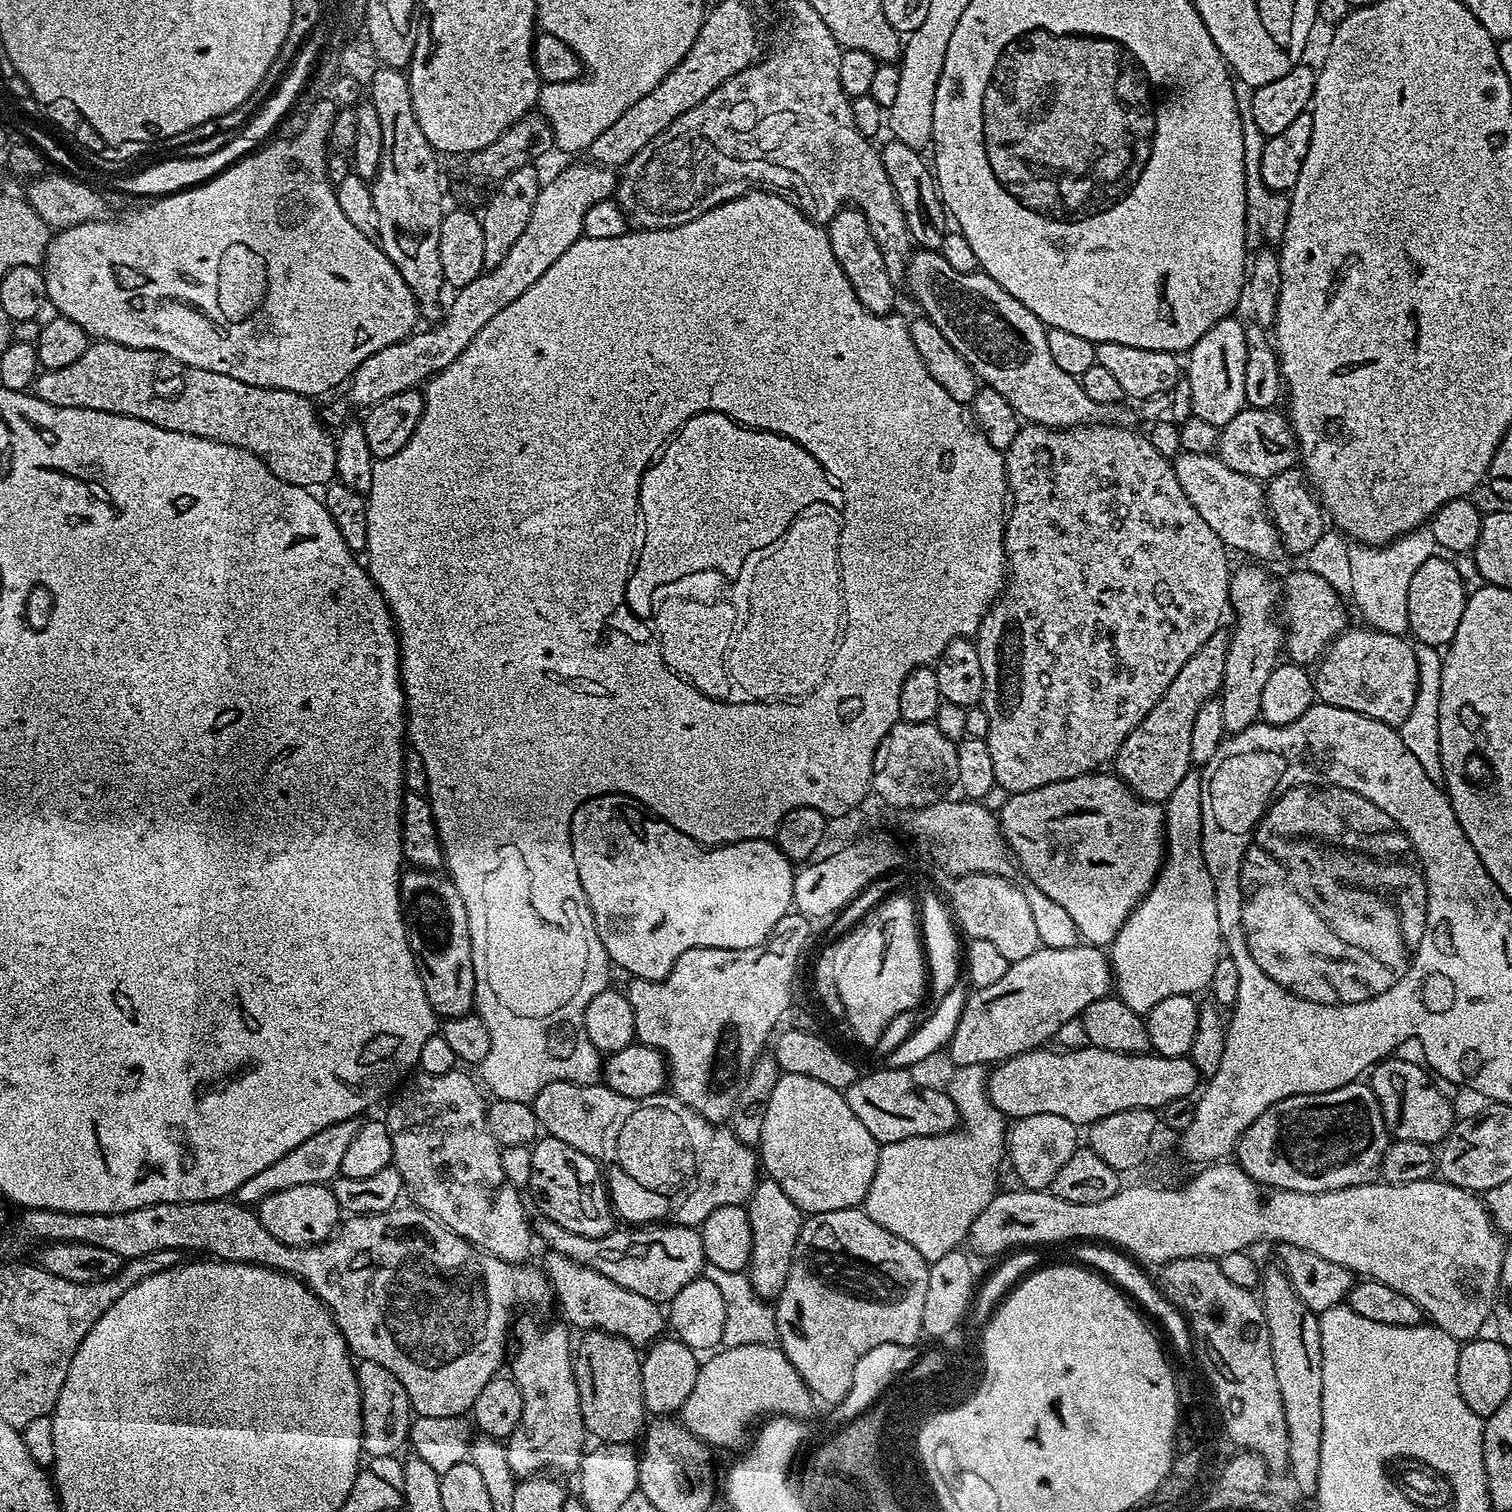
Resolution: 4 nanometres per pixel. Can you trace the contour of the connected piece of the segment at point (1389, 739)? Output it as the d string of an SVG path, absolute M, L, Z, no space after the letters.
M1317 702L1308 707L1306 714L1302 714L1302 718L1289 724L1257 722L1246 730L1231 733L1220 743L1218 750L1214 750L1214 758L1210 758L1210 762L1203 765L1200 785L1202 786L1202 836L1244 836L1248 839L1248 849L1240 871L1242 926L1254 962L1258 962L1266 978L1278 982L1280 992L1288 992L1292 1000L1304 1000L1304 1004L1316 1004L1316 1008L1356 1008L1356 1004L1372 1004L1372 1000L1380 1000L1380 996L1388 996L1392 988L1400 988L1400 984L1408 980L1408 972L1412 972L1412 968L1416 968L1416 960L1420 960L1420 948L1424 948L1424 936L1428 936L1428 904L1432 904L1432 884L1428 884L1428 864L1424 864L1424 856L1420 856L1420 848L1416 848L1416 840L1412 840L1412 836L1460 836L1464 831L1454 814L1452 803L1448 801L1447 791L1437 781L1432 780L1430 774L1426 774L1426 770L1422 770L1418 758L1414 758L1414 754L1406 750L1399 731L1393 725L1383 724L1374 718L1366 718L1366 714L1358 714L1354 710L1342 710L1338 706Z

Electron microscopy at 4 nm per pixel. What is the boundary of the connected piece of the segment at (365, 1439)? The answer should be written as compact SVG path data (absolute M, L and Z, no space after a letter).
M360 1360L355 1365L358 1378L358 1390L362 1398L362 1446L369 1457L378 1455L395 1456L399 1448L409 1443L414 1413L408 1401L406 1390L402 1390L402 1382L386 1370L386 1366L378 1366L378 1362Z

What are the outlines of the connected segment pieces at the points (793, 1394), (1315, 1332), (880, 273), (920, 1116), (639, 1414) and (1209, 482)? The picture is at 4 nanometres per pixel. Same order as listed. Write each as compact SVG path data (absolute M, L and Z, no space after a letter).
M775 1343L742 1345L733 1348L724 1346L713 1351L707 1358L708 1361L705 1359L701 1363L698 1378L694 1378L694 1390L690 1390L690 1398L686 1398L678 1416L699 1440L713 1449L736 1448L745 1439L744 1444L750 1436L748 1427L765 1418L773 1416L808 1418L811 1414L812 1404L814 1405L812 1391L806 1386L798 1370L794 1370L790 1358L786 1358L786 1354Z
M1272 1268L1262 1276L1262 1303L1266 1314L1266 1326L1270 1330L1270 1354L1274 1358L1274 1374L1278 1374L1278 1390L1282 1390L1282 1404L1286 1410L1286 1430L1290 1434L1290 1454L1287 1471L1296 1483L1297 1493L1315 1493L1318 1482L1318 1466L1322 1454L1322 1342L1320 1318L1309 1312L1298 1294L1287 1271Z
M845 206L826 225L830 250L834 250L834 258L842 266L844 277L850 282L858 302L867 312L876 316L887 316L896 304L897 281L890 278L886 271L886 262L882 258L882 250L870 230L867 218L857 208Z
M881 1066L877 1072L861 1075L849 1088L843 1089L850 1110L860 1119L862 1126L870 1130L877 1144L893 1144L915 1136L937 1136L953 1131L961 1123L954 1102L947 1091L919 1084L911 1071L903 1068Z
M588 1330L574 1348L574 1367L578 1398L582 1406L584 1427L589 1437L597 1436L600 1444L632 1444L643 1433L646 1427L646 1409L642 1394L642 1374L640 1373L641 1353L637 1345L626 1342L626 1338L609 1332Z
M1181 451L1179 455L1172 460L1178 486L1186 490L1190 506L1194 506L1194 510L1202 514L1206 526L1210 526L1210 530L1222 538L1225 548L1233 553L1245 552L1248 558L1256 562L1285 559L1284 541L1268 511L1266 488L1261 481L1246 474L1238 474L1238 470L1230 470L1226 462L1211 452L1190 454Z

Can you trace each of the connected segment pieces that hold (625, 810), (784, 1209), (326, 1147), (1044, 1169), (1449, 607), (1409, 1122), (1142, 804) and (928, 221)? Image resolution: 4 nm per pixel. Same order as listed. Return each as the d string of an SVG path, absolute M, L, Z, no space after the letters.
M612 792L608 796L595 796L587 800L572 819L572 853L574 854L574 866L578 866L578 882L582 882L582 890L586 890L588 905L594 918L594 926L598 930L598 938L606 950L609 961L618 966L624 966L630 970L630 974L637 980L665 980L670 970L678 962L678 958L686 950L695 948L729 948L738 950L758 946L767 941L768 935L778 926L782 917L787 916L793 907L792 891L796 881L793 861L782 854L782 850L771 839L743 840L733 844L721 844L719 846L705 846L699 844L694 838L682 834L670 822L661 820L659 816L652 815L645 810L637 800L631 800L629 796L618 792Z
M764 1178L757 1183L754 1194L746 1205L750 1226L752 1227L752 1257L748 1260L746 1273L757 1295L767 1302L775 1301L786 1286L786 1278L792 1269L792 1259L796 1243L800 1237L800 1228L805 1217L799 1206L771 1178Z
M359 1119L343 1120L334 1122L334 1126L326 1126L326 1130L318 1130L318 1134L313 1134L310 1138L306 1138L306 1142L294 1146L290 1154L282 1154L278 1162L273 1162L271 1166L266 1166L266 1170L254 1174L254 1178L246 1178L246 1182L242 1182L242 1186L238 1186L238 1190L234 1193L236 1203L256 1206L270 1194L276 1194L278 1190L288 1190L290 1186L331 1185L340 1175L342 1158L350 1147L350 1138L354 1138L360 1126Z
M1030 1114L1026 1118L1016 1120L1013 1125L1006 1136L1007 1163L1012 1163L1012 1168L1023 1187L1047 1189L1054 1182L1054 1174L1058 1174L1058 1170L1066 1166L1070 1154L1077 1150L1077 1125L1071 1124L1059 1114Z
M1435 554L1412 576L1408 590L1408 629L1419 645L1444 648L1451 644L1462 620L1468 595L1458 574L1455 563L1447 557Z
M1385 1058L1371 1069L1370 1087L1378 1098L1382 1118L1395 1139L1439 1145L1452 1130L1453 1101L1443 1096L1423 1067L1397 1058Z
M1108 770L1087 772L1084 776L1075 776L1069 780L1047 784L1038 790L1011 793L1008 801L998 813L1000 832L1004 835L1004 840L1008 844L1008 851L1012 853L1019 871L1021 868L1028 875L1026 877L1027 883L1038 886L1038 890L1042 890L1042 894L1046 894L1046 898L1054 898L1054 902L1058 902L1058 906L1066 906L1066 914L1070 914L1070 918L1074 918L1074 926L1078 926L1081 937L1087 943L1097 946L1111 945L1112 940L1118 934L1118 930L1122 930L1126 918L1130 918L1132 911L1140 905L1144 895L1152 888L1156 877L1160 875L1162 861L1166 856L1163 807L1150 800L1141 800L1119 776L1111 771L1108 771L1109 773L1104 771Z
M888 138L884 148L879 149L882 166L886 166L886 178L890 178L890 186L894 186L894 194L898 198L898 206L902 206L902 214L906 218L908 233L921 249L939 250L946 231L946 209L940 200L936 187L933 169L920 157L921 153L906 142Z

